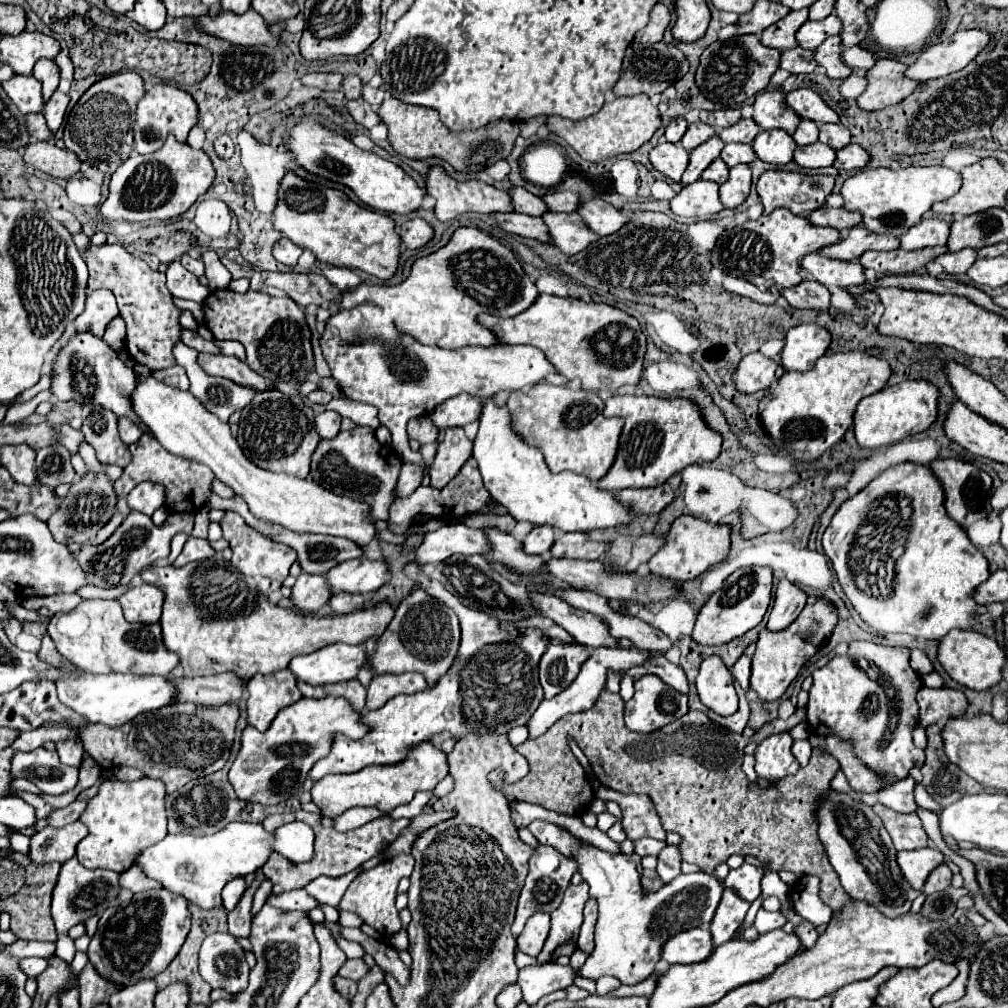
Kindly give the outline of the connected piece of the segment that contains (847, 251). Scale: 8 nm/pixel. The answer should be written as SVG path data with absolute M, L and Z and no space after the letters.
M855 226L849 230L847 238L843 242L823 246L819 254L835 260L855 260L867 250L895 250L899 248L899 240L895 236L883 236L883 234L871 234L863 226Z

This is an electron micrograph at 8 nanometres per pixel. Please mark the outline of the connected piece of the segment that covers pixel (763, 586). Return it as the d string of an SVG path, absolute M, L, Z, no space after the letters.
M741 566L737 568L719 588L711 594L711 598L703 604L701 612L697 614L693 640L705 646L713 644L725 644L733 638L743 636L747 630L755 628L769 606L771 600L771 588L773 588L773 570L769 566Z

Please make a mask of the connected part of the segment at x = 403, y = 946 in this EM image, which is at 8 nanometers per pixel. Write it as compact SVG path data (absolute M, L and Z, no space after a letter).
M401 928L397 934L393 934L389 938L389 944L395 946L397 950L409 950L409 938L407 938L407 932Z

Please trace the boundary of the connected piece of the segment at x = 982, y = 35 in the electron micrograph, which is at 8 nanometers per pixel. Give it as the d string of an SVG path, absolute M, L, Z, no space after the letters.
M961 30L943 42L929 44L907 68L907 76L927 82L965 68L991 40L987 30Z

